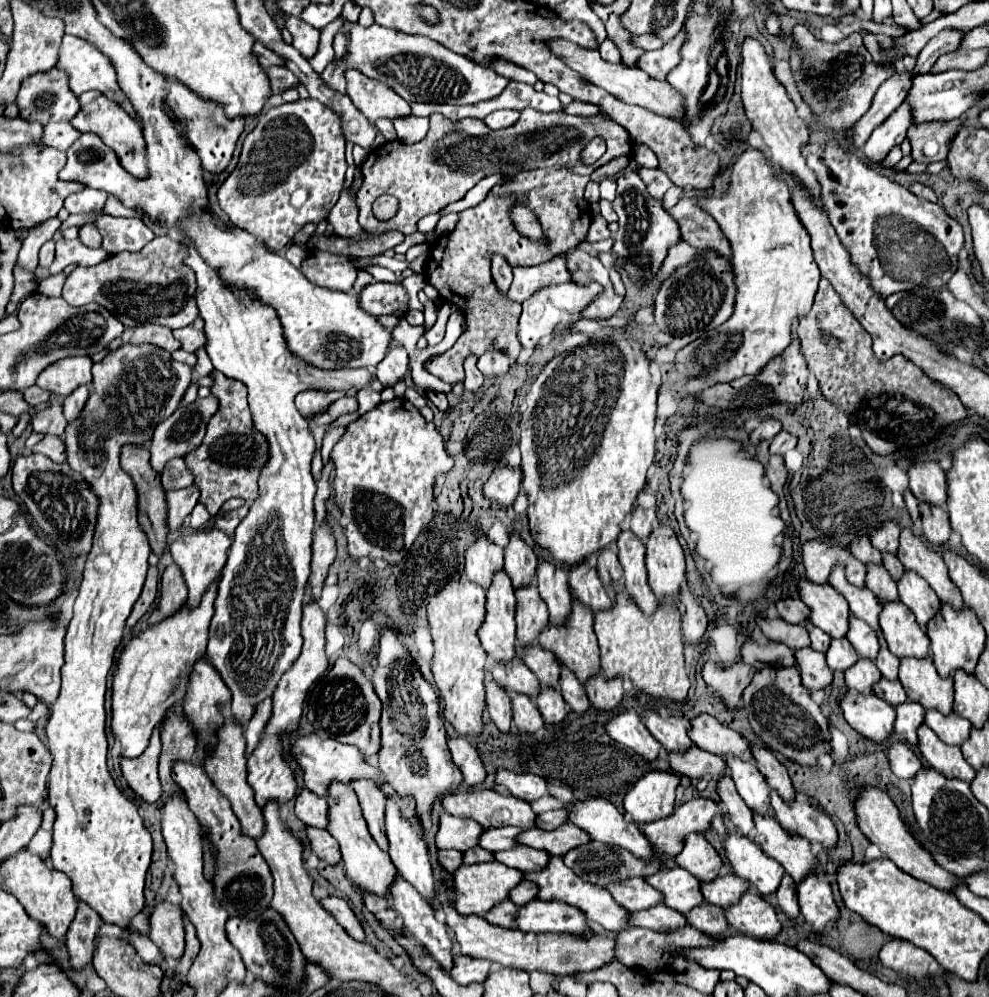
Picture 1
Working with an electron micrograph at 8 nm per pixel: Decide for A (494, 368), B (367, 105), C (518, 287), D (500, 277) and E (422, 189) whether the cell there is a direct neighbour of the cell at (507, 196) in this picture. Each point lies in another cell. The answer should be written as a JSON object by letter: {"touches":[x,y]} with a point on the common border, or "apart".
{"A":{"touches":[497,349]},"B":"apart","C":{"touches":[540,263]},"D":{"touches":[491,272]},"E":{"touches":[549,166]}}

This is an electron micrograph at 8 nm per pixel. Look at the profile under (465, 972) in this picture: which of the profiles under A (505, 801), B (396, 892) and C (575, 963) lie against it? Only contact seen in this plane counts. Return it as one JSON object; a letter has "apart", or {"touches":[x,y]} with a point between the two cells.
{"A":"apart","B":{"touches":[452,960]},"C":{"touches":[473,956]}}

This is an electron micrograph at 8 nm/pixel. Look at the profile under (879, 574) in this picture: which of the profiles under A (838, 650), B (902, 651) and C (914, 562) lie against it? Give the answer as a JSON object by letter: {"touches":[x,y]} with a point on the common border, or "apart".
{"A":"apart","B":{"touches":[890,600]},"C":"apart"}

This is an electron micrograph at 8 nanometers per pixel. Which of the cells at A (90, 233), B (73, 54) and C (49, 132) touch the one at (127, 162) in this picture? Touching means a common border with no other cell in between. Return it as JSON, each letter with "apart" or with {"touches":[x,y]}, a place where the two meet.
{"A":"apart","B":{"touches":[116,102]},"C":{"touches":[74,128]}}

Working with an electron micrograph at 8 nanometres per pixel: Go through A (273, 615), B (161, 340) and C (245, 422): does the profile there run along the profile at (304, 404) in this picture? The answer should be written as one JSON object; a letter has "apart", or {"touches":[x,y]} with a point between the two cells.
{"A":{"touches":[312,389]},"B":"apart","C":"apart"}

